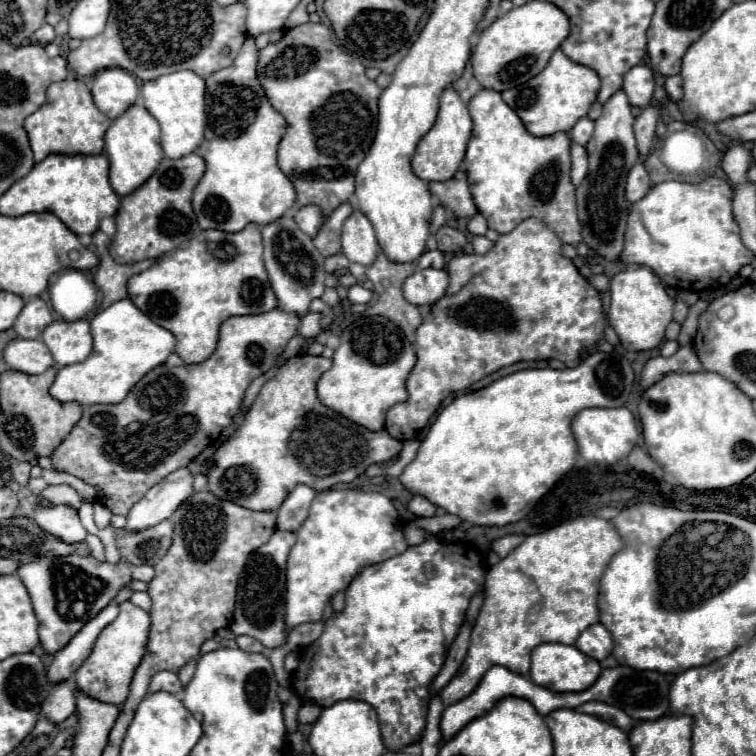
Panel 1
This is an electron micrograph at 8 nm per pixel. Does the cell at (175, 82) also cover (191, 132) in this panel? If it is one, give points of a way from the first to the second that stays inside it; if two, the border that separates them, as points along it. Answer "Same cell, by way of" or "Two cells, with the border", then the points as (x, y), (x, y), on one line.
Same cell, by way of (186, 107)

